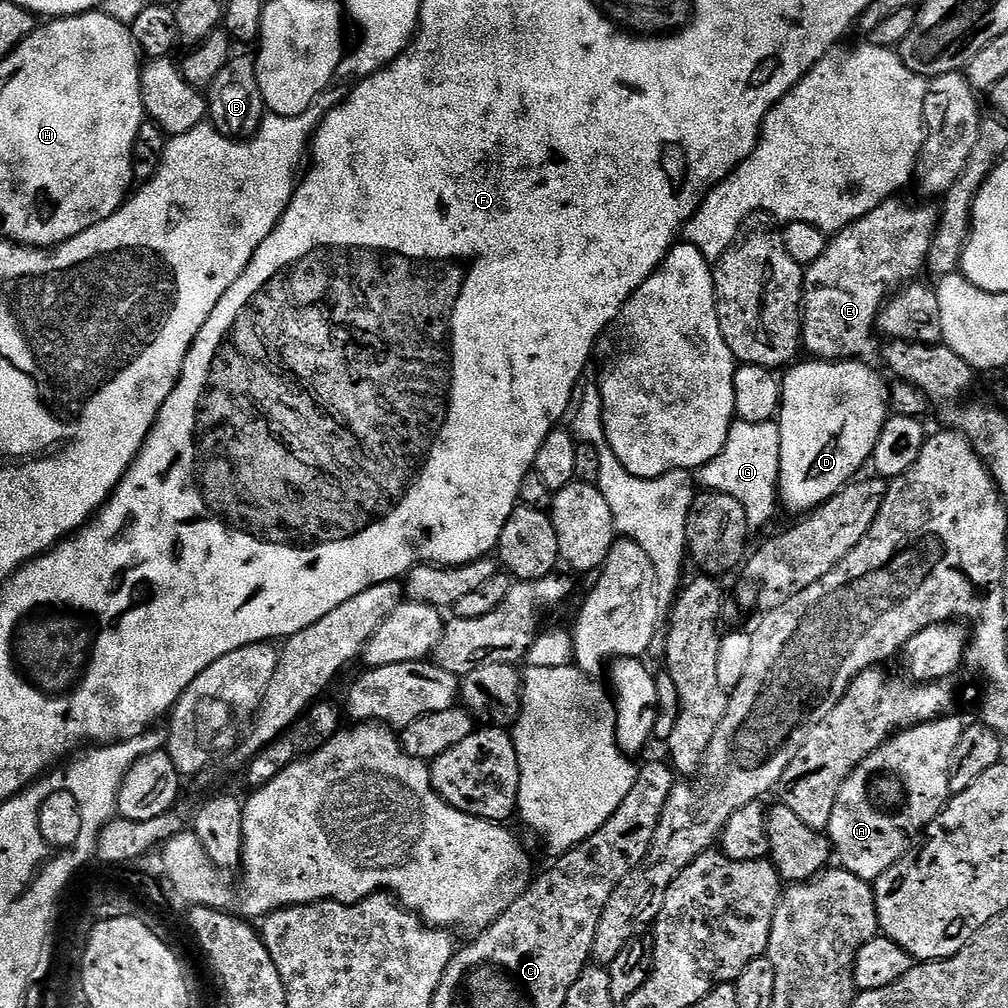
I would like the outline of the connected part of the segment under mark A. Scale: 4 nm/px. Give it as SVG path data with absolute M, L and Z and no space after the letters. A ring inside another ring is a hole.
M949 714L897 731L850 773L838 790L826 829L839 867L874 882L913 851L924 829L950 799L950 762L965 727L965 721Z

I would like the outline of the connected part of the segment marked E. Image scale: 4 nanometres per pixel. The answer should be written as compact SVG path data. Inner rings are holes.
M893 198L882 202L874 210L870 210L870 214L866 214L860 220L856 220L850 226L846 226L841 232L835 233L829 239L826 250L822 250L822 258L818 258L818 262L807 265L804 273L804 303L802 305L802 344L805 349L809 348L813 357L821 360L855 360L863 357L864 351L872 344L872 331L875 333L878 328L880 319L880 309L884 306L884 301L889 296L894 295L905 287L909 282L915 281L916 276L921 271L925 271L928 263L928 255L930 254L930 246L932 239L936 233L936 224L940 220L939 211L935 207L933 209L928 202L920 202L924 204L911 204L908 200L900 200L901 198Z

